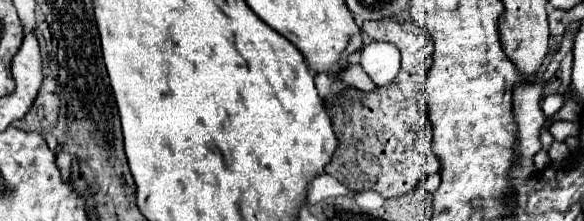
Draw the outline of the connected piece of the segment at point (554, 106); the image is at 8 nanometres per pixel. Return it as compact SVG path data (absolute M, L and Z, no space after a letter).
M551 93L551 95L547 95L547 97L543 99L541 109L543 109L543 113L545 113L547 117L551 117L551 115L555 115L555 113L563 107L563 103L565 103L563 93Z

